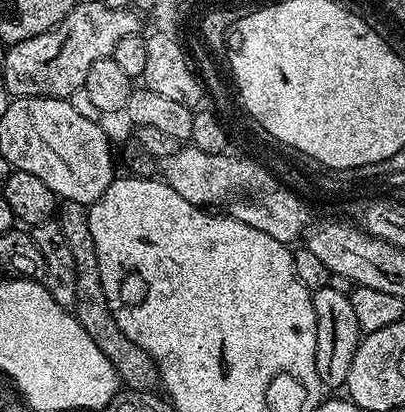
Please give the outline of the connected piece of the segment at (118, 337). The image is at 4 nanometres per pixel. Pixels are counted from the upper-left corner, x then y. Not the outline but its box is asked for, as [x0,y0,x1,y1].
[56,201,160,394]

